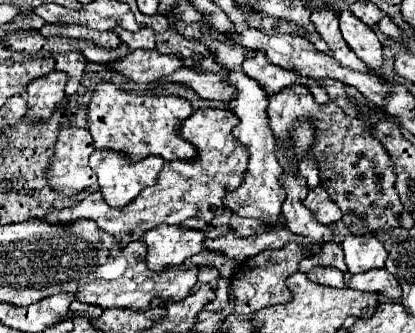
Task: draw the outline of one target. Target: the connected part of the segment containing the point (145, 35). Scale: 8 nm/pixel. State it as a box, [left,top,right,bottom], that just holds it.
[114,26,154,50]

